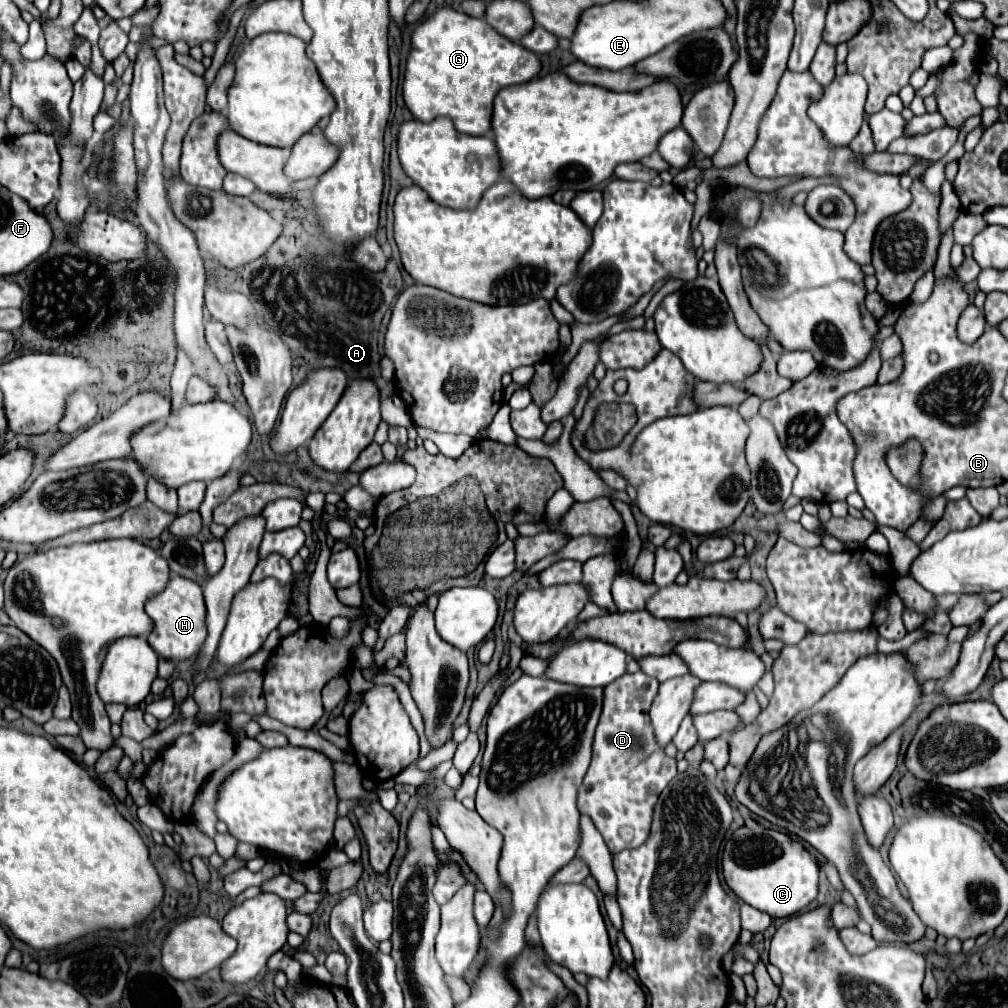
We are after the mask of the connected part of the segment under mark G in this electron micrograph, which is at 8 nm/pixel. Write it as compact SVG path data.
M439 8L411 34L403 100L421 122L449 116L461 134L489 134L495 94L505 86L535 78L539 70L541 64L533 52L495 32L483 18Z

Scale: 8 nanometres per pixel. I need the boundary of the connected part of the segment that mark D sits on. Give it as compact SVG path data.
M643 672L625 674L605 688L603 712L593 742L593 760L579 788L577 806L579 812L595 822L611 854L637 848L647 840L653 804L677 774L675 758L667 758L653 744L653 728L649 728L647 710L657 690L659 682Z

